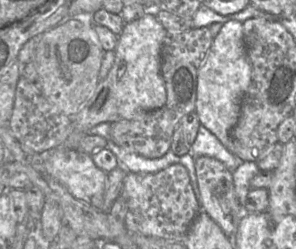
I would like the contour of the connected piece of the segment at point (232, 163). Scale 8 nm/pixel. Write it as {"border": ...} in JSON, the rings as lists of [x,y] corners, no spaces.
{"border":[[[201,124],[190,152],[194,158],[198,156],[213,157],[222,162],[231,171],[236,170],[244,161],[227,149],[220,140]]]}

